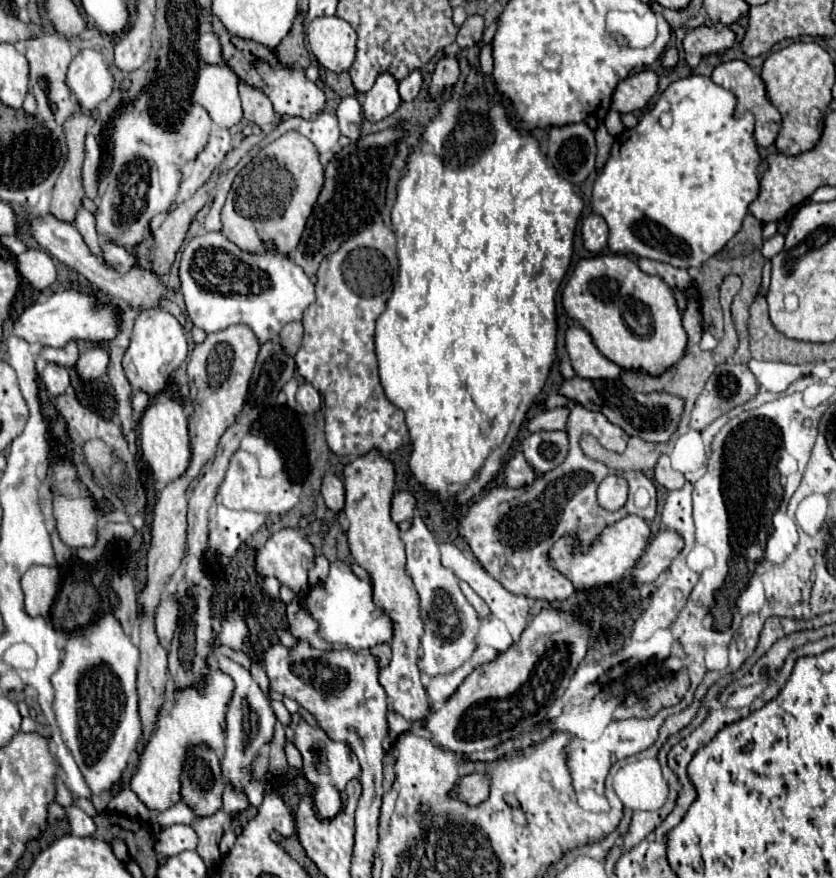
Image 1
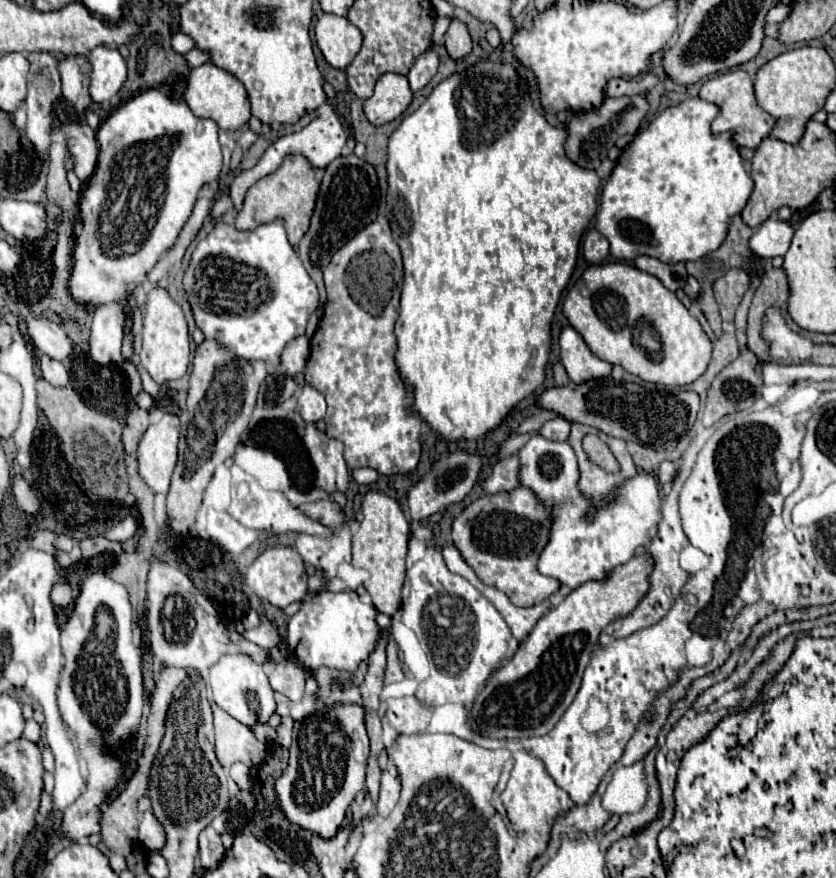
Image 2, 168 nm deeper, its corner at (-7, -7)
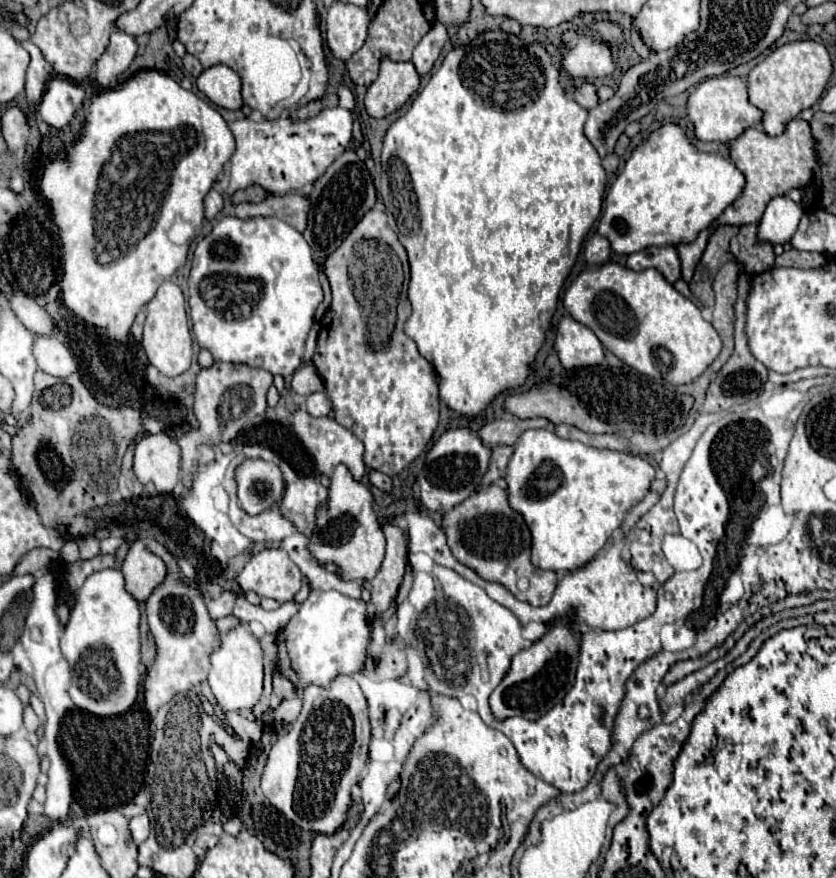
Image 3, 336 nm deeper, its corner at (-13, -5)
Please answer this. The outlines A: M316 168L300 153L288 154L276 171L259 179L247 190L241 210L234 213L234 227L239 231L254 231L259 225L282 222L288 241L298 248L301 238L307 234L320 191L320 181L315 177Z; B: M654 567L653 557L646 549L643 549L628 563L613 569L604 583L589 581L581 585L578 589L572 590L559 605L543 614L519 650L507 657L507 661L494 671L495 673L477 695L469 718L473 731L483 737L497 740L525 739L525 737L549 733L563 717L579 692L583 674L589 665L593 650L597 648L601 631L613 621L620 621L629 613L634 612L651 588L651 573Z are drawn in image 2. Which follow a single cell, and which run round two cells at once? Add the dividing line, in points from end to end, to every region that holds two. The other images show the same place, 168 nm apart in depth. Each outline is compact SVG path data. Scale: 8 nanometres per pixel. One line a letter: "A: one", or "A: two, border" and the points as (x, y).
A: one
B: one

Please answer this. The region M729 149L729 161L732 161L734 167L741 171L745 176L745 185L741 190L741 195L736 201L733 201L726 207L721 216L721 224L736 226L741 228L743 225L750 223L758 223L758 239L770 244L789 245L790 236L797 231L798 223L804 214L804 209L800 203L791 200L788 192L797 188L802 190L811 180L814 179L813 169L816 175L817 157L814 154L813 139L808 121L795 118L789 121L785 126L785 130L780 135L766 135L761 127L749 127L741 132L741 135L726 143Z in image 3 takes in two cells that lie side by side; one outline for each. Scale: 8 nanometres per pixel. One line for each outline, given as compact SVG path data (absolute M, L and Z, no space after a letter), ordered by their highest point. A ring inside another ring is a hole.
M795 118L789 121L780 135L766 135L761 127L749 127L741 135L726 143L729 161L745 176L741 195L726 207L721 224L736 226L758 223L773 196L786 195L791 189L802 190L816 175L817 157L808 121Z
M788 194L773 196L758 221L758 239L772 245L789 245L804 212L802 205L791 200Z

